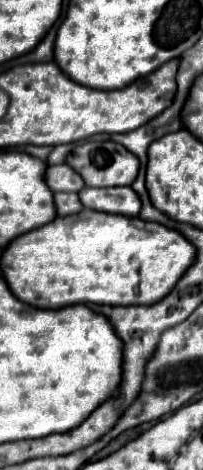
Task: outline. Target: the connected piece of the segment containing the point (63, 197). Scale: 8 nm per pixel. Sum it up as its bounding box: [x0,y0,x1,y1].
[54,192,84,216]

